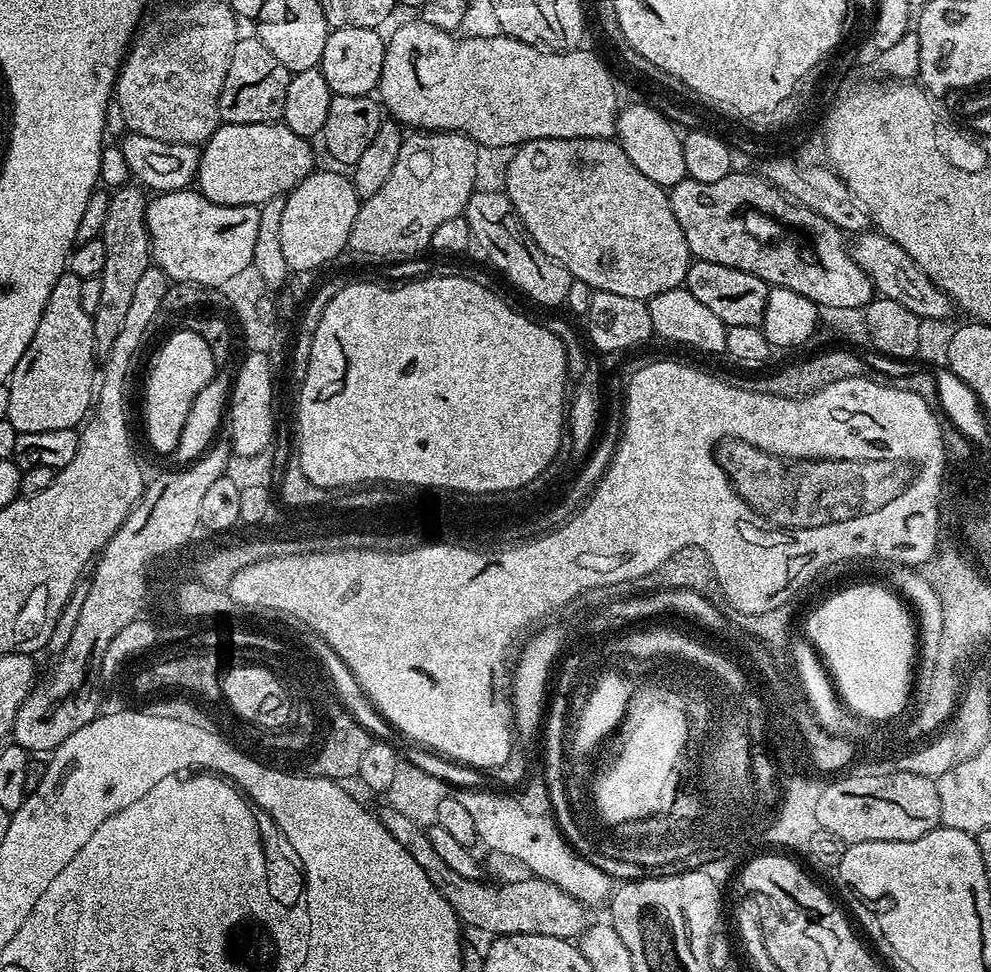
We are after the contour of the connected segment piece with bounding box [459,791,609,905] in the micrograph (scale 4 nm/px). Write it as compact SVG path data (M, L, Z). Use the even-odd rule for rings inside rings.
M461 791L459 798L462 806L466 806L466 811L474 818L476 835L481 845L484 843L486 847L525 864L529 873L534 876L542 872L543 878L552 876L552 881L560 880L567 888L577 891L576 899L584 905L589 900L600 900L608 891L609 877L602 870L598 870L598 866L594 866L591 859L574 860L568 852L572 845L565 840L560 829L551 831L544 827L541 820L523 814L523 803L511 800L508 796L499 796L496 792Z

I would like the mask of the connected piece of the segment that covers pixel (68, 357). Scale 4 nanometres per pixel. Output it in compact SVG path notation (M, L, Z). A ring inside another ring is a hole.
M66 270L60 275L58 282L54 282L54 290L50 290L50 298L46 301L46 310L42 310L42 319L38 321L38 330L34 330L34 338L30 338L30 346L26 346L26 354L22 354L22 358L18 358L18 366L14 366L12 376L8 379L10 410L8 411L7 420L16 427L17 433L37 432L38 430L66 430L67 428L76 428L83 425L90 409L93 407L94 393L98 387L98 360L96 364L96 359L98 359L98 353L96 351L96 343L94 342L92 314L82 310L82 280Z

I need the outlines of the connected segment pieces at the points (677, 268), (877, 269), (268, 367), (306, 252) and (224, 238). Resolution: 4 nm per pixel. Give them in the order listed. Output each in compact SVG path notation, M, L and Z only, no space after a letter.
M542 138L541 140L527 140L511 153L512 161L504 172L503 191L507 192L510 202L514 206L516 216L523 222L524 229L533 244L538 245L550 258L554 258L566 270L570 270L573 280L586 282L590 288L597 292L622 294L625 298L647 301L654 298L654 294L662 294L666 290L681 287L688 279L688 265L693 259L690 249L686 246L686 234L682 234L682 226L678 226L678 218L674 218L674 210L668 201L668 192L658 182L650 182L630 158L622 150L622 146L615 139L609 138Z
M869 230L859 233L855 240L858 241L853 242L850 248L855 264L873 280L873 289L883 299L900 304L920 320L953 317L956 307L949 296L889 236L882 235L878 230Z
M263 351L252 353L234 372L231 381L231 395L227 404L226 424L232 427L230 448L237 456L260 455L272 448L272 435L276 432L276 416L272 413L272 364L263 356Z
M314 170L297 188L292 189L284 197L282 206L282 254L286 258L289 269L293 273L312 272L315 268L330 263L340 251L345 251L361 203L360 195L354 190L351 179L345 173L343 176L340 172Z
M196 190L153 195L148 201L146 222L155 267L162 269L169 281L219 289L234 274L252 266L259 217L260 209L255 204L215 204Z

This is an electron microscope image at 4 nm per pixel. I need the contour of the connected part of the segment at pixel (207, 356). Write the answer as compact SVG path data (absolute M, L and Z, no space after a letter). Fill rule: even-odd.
M179 331L157 350L152 369L148 372L148 381L144 384L144 432L148 435L149 446L166 454L175 451L191 403L218 371L206 341L194 332Z

